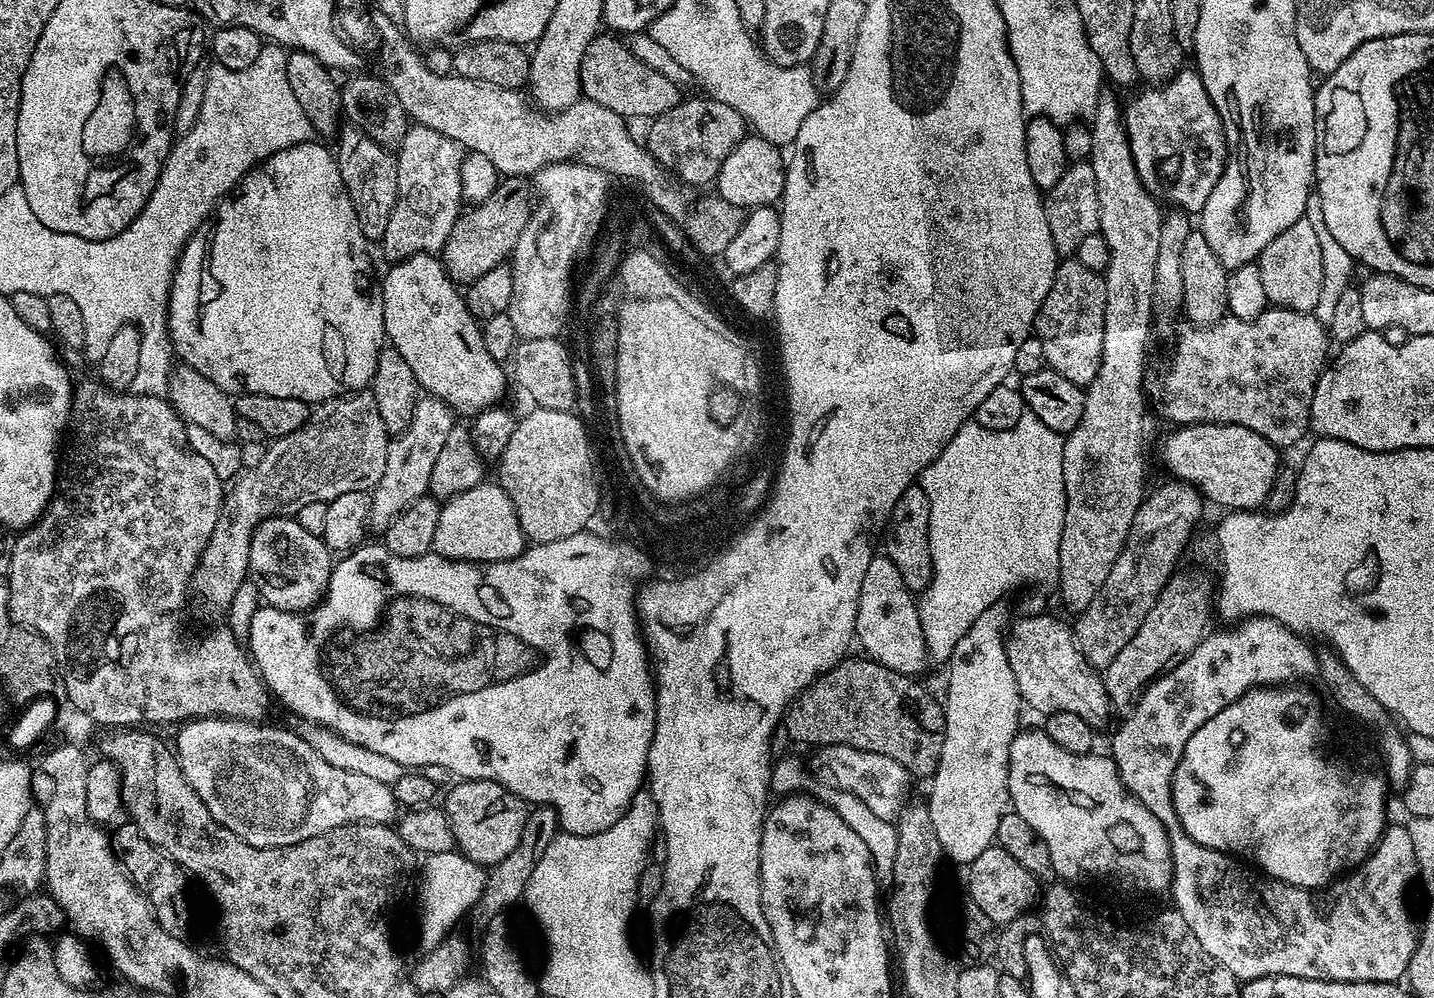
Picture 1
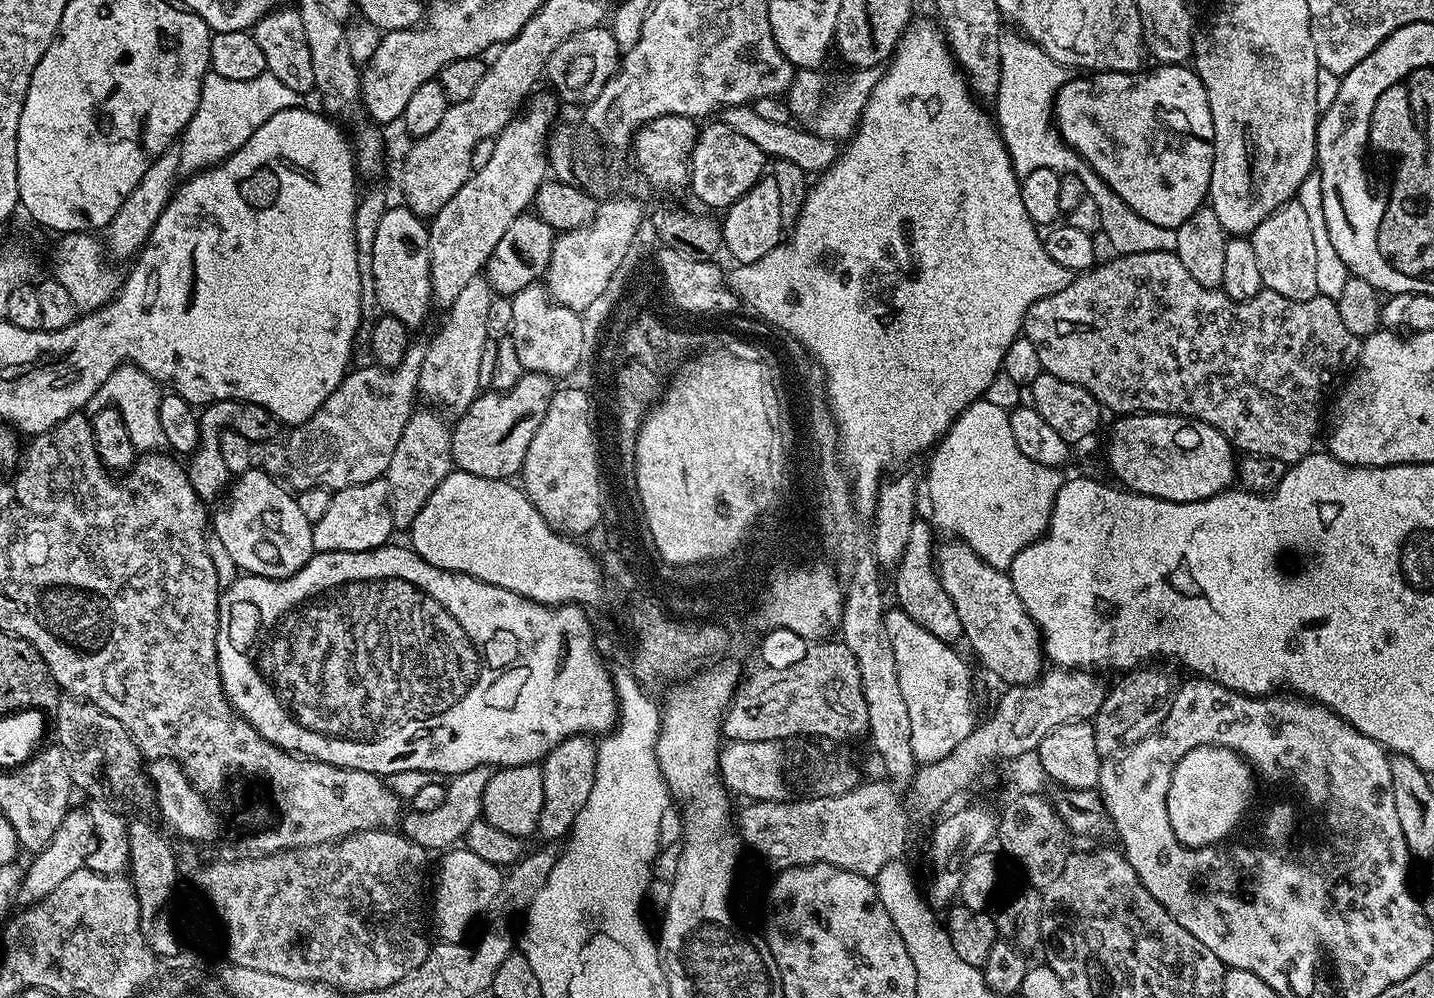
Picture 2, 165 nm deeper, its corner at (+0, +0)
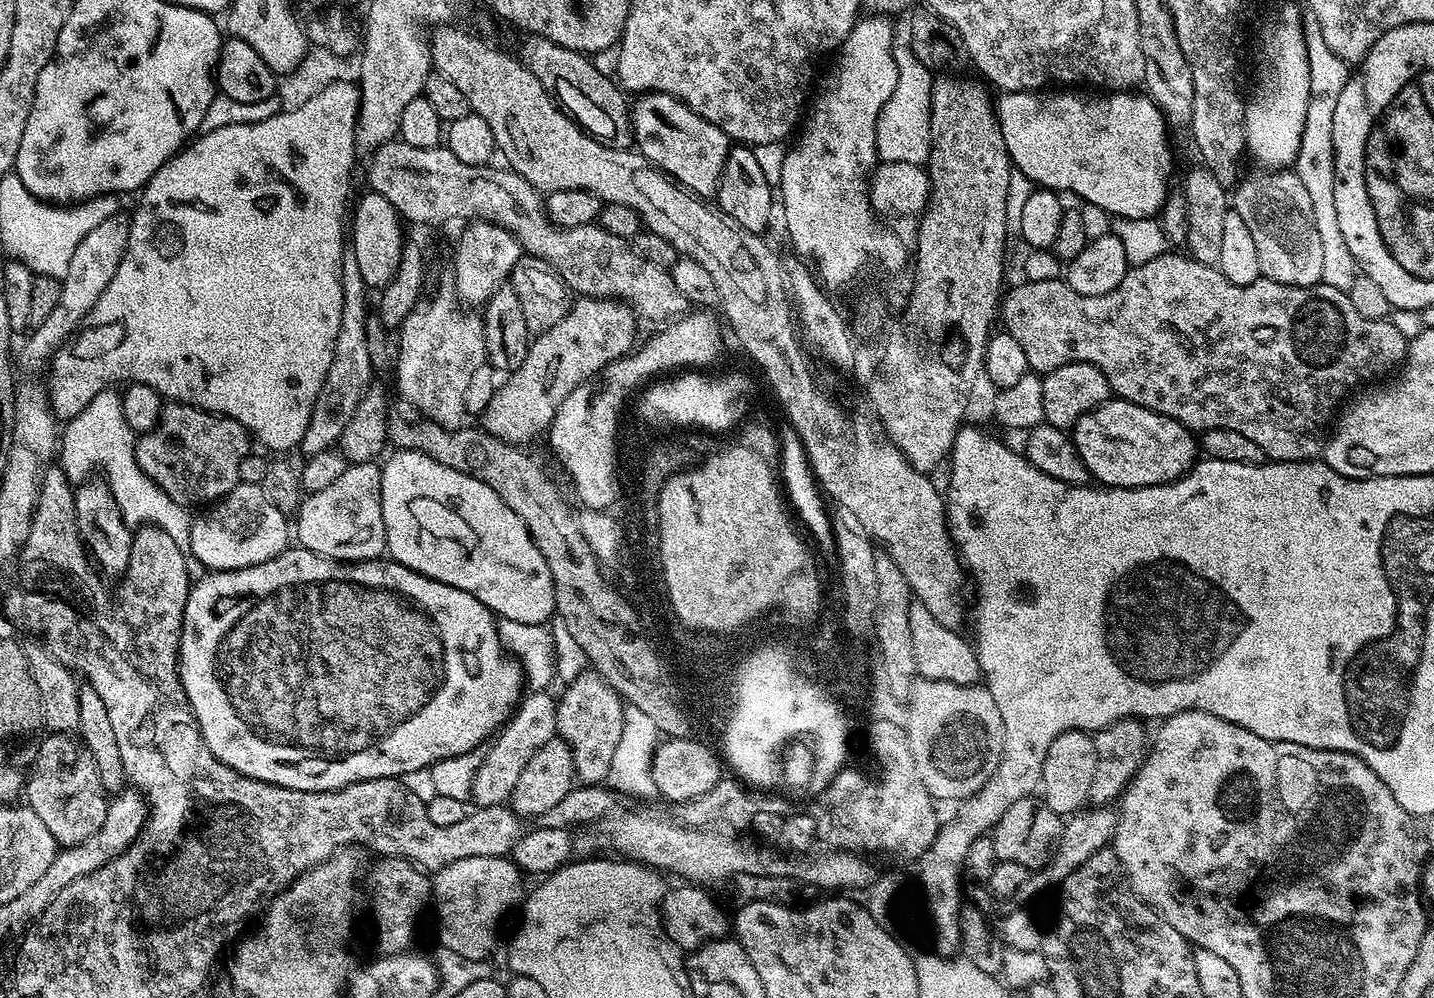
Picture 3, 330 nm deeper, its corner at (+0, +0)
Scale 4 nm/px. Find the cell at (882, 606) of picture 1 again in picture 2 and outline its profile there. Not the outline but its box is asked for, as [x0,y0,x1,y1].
[884,606,978,765]

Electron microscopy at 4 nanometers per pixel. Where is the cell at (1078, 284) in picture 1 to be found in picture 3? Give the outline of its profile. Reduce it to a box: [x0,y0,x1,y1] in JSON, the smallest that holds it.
[998,250,1409,462]

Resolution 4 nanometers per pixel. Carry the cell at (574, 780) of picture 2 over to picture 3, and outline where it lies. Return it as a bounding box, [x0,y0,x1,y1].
[556,668,624,785]

